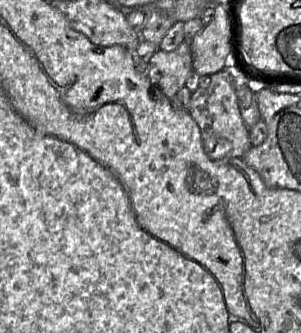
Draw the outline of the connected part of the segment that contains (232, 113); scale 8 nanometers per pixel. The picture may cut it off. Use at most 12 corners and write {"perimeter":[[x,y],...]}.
{"perimeter":[[226,68],[200,76],[188,112],[211,159],[252,147]]}

